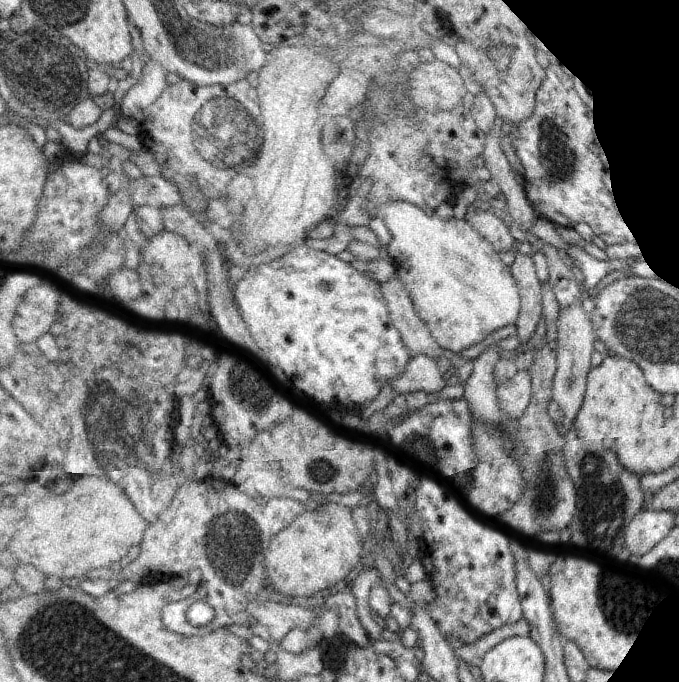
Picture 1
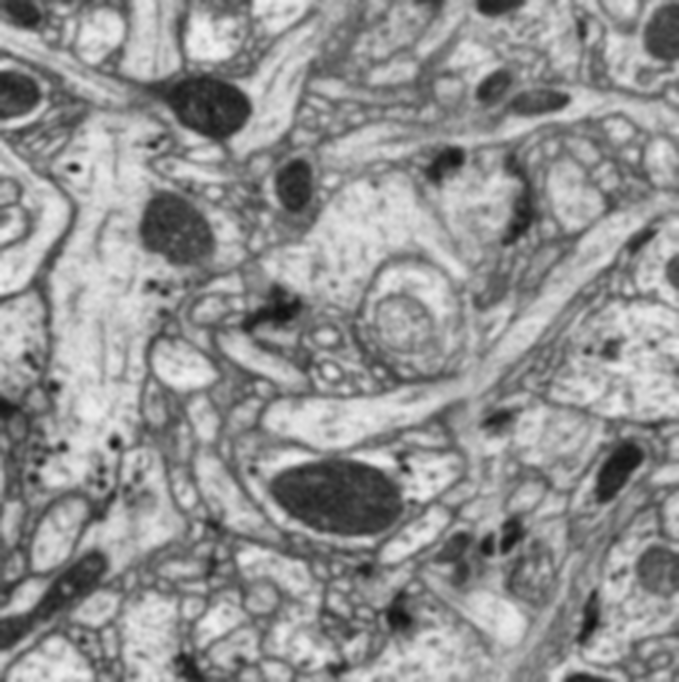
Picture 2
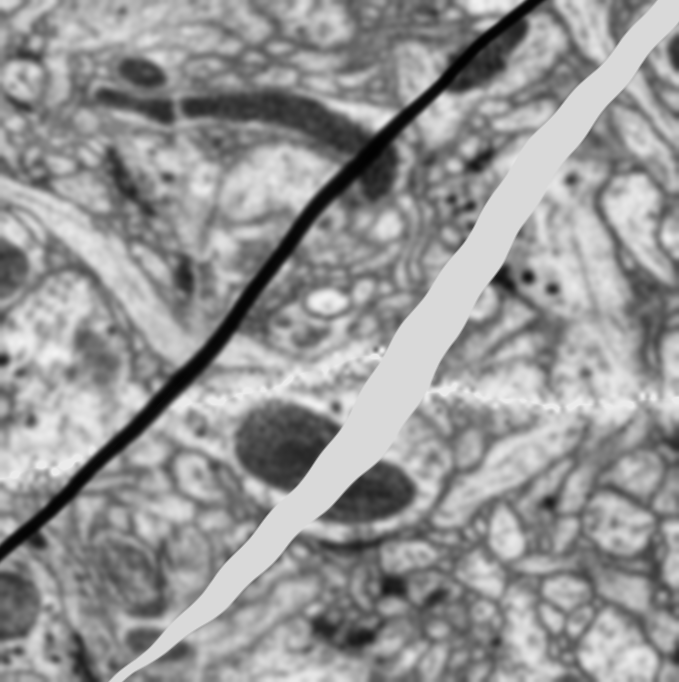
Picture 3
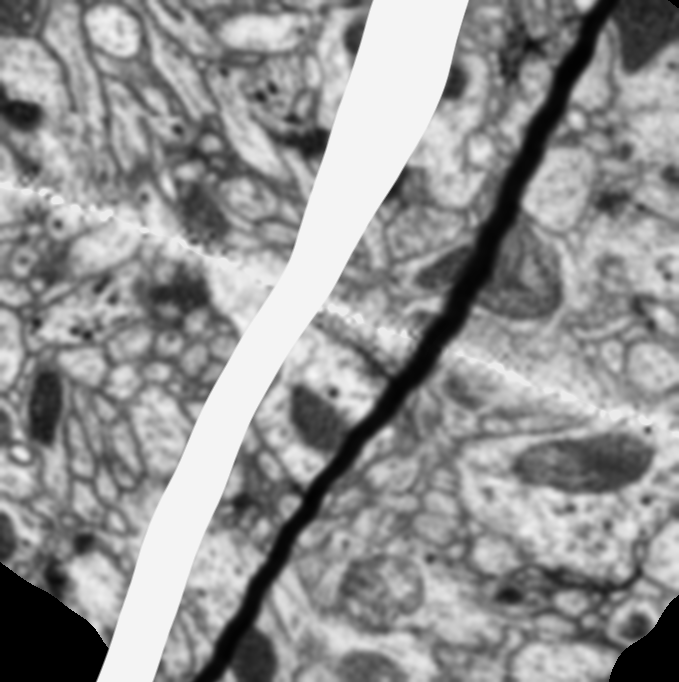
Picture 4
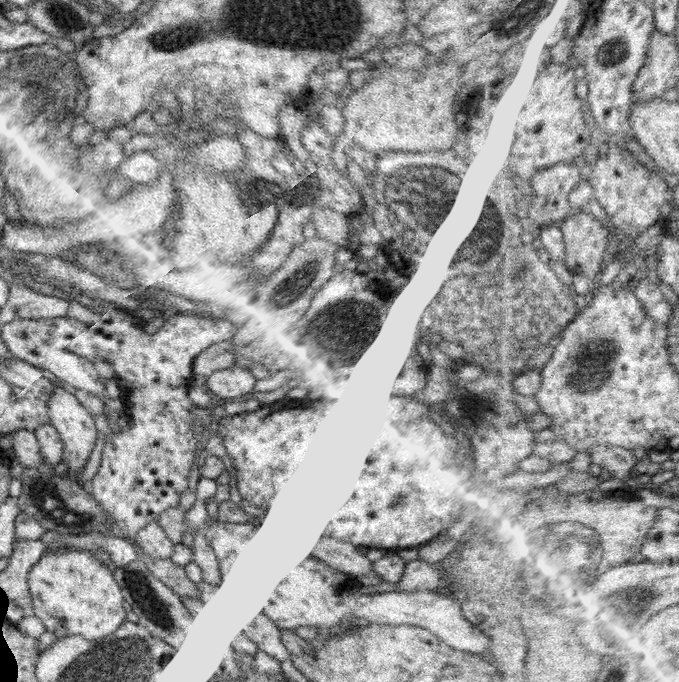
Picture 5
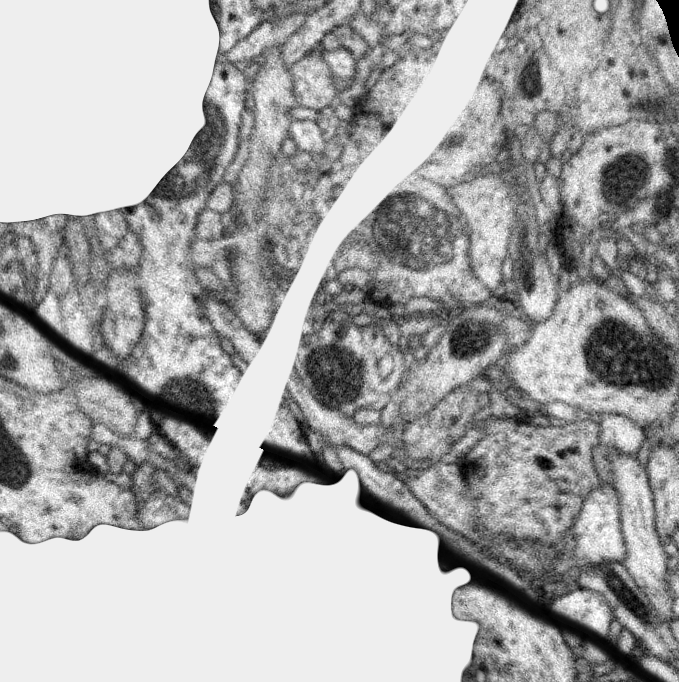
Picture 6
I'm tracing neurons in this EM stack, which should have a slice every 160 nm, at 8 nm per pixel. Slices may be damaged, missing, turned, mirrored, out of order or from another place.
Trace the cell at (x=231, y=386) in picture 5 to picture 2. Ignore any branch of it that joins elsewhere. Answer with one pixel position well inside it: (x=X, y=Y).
(x=176, y=365)

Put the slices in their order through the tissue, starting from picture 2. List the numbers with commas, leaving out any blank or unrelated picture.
2, 3, 6, 4, 5, 1

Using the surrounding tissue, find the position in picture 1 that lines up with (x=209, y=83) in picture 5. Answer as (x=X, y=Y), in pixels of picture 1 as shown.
(x=194, y=641)

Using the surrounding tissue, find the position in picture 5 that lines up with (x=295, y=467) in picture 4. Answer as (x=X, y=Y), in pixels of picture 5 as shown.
(x=352, y=537)

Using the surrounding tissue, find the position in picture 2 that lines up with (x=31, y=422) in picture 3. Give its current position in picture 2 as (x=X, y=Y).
(x=645, y=382)

